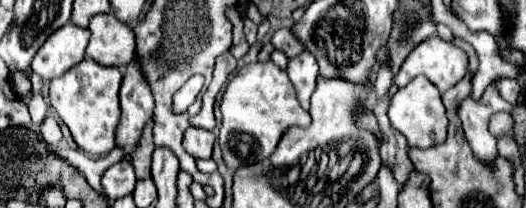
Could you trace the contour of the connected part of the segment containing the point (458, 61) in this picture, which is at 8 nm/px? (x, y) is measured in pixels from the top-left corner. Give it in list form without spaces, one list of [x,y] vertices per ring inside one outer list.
[[[431,36],[409,54],[399,74],[395,76],[395,84],[405,86],[415,76],[423,74],[439,90],[447,92],[459,80],[465,78],[467,68],[469,68],[469,58],[461,48],[453,46],[451,42],[439,40],[437,36]]]

